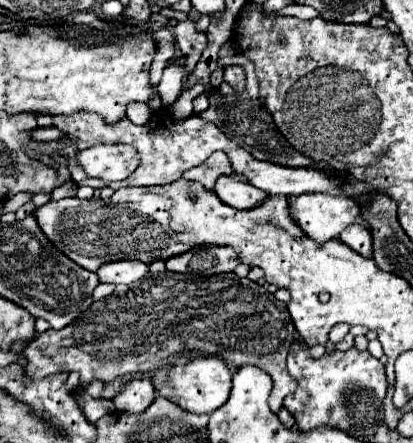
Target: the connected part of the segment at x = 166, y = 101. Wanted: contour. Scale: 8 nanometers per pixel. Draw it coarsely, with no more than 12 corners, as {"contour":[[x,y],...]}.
{"contour":[[175,59],[163,71],[157,89],[165,107],[183,91],[183,61]]}

